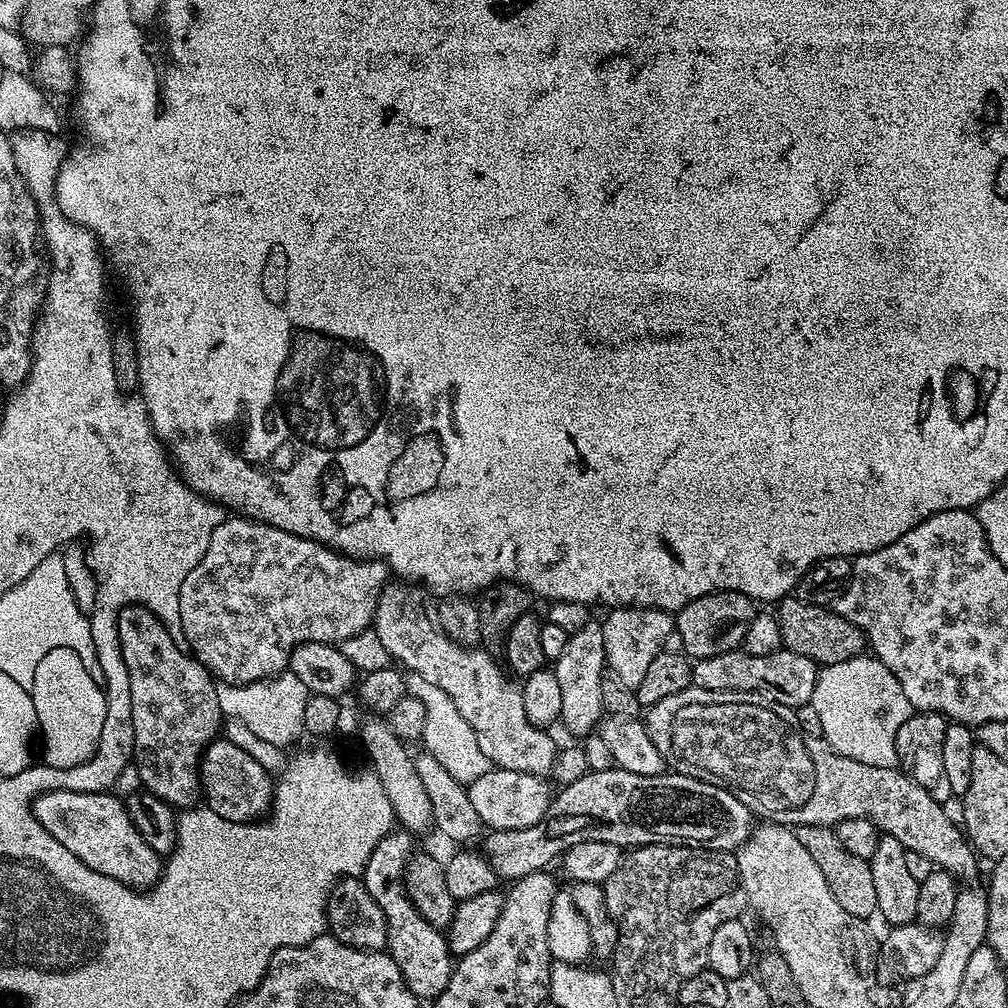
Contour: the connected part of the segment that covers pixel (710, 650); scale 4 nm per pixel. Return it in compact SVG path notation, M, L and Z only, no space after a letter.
M711 592L702 598L694 598L674 616L674 632L680 636L679 647L693 661L712 658L715 655L737 651L750 630L750 622L758 611L757 605L741 592Z

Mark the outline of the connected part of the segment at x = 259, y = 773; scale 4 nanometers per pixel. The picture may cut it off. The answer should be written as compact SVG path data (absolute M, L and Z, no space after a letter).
M217 738L204 749L200 762L202 792L208 796L207 807L230 822L256 822L269 811L274 799L273 777L246 750L234 746L227 738Z

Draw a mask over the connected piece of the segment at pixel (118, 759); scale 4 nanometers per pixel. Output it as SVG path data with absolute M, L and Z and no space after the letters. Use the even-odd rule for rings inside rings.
M104 656L102 670L106 674L106 695L108 696L110 707L106 716L106 723L104 724L104 744L101 744L99 754L95 755L94 763L90 764L89 767L82 766L77 771L58 770L57 772L55 772L53 768L32 766L29 767L26 772L28 780L23 775L14 776L14 788L21 788L29 792L29 794L40 794L45 791L46 785L44 785L44 783L46 783L47 780L53 780L54 783L52 784L55 785L57 789L68 789L76 792L107 793L109 790L115 789L116 779L118 779L127 768L129 771L132 743L134 742L134 714L130 706L130 678L128 677L128 670L124 665L124 660L116 660L116 656ZM116 664L123 664L123 666L120 667L120 676L116 676L114 672L110 672L110 670L114 670Z

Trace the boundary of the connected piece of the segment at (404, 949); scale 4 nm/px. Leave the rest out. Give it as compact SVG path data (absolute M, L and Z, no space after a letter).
M407 830L389 831L378 842L370 854L368 864L364 867L362 879L370 898L378 902L378 910L386 918L388 927L388 955L394 958L406 986L417 998L431 1002L441 996L448 988L454 967L454 957L448 950L445 933L430 926L426 918L412 905L408 893L404 890L404 869L406 861L413 851L413 833Z

